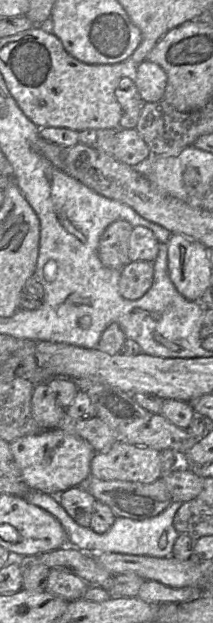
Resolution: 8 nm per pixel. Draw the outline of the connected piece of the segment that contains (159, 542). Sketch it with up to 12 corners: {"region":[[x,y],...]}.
{"region":[[57,496],[23,498],[52,514],[68,545],[88,554],[172,555],[183,503],[149,519],[116,517],[107,532],[78,525]]}

